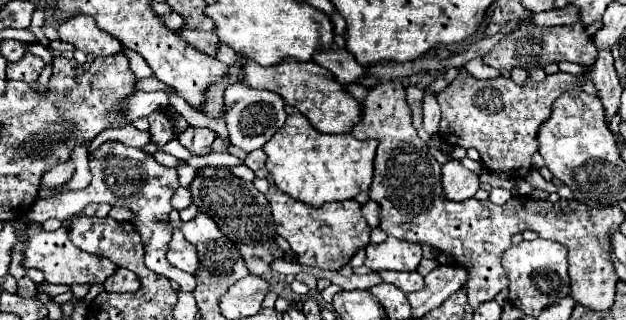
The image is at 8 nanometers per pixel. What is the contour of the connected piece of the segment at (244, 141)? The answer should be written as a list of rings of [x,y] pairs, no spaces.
[[[234,83],[228,85],[224,91],[224,105],[226,105],[226,127],[228,127],[228,137],[232,145],[240,147],[242,151],[250,153],[254,149],[262,149],[266,141],[284,125],[286,121],[286,111],[284,111],[284,99],[276,95],[274,91],[260,91],[252,89],[244,83]]]

